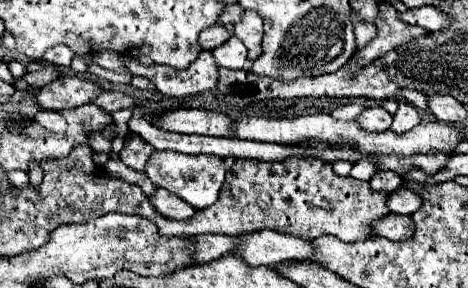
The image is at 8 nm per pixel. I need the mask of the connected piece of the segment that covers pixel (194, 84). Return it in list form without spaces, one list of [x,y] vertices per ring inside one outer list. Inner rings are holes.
[[[201,51],[197,61],[193,61],[187,69],[179,71],[169,65],[141,65],[135,57],[125,57],[125,67],[133,75],[143,75],[151,79],[151,83],[167,97],[189,97],[203,91],[209,91],[217,83],[217,65],[213,61],[211,51]]]

